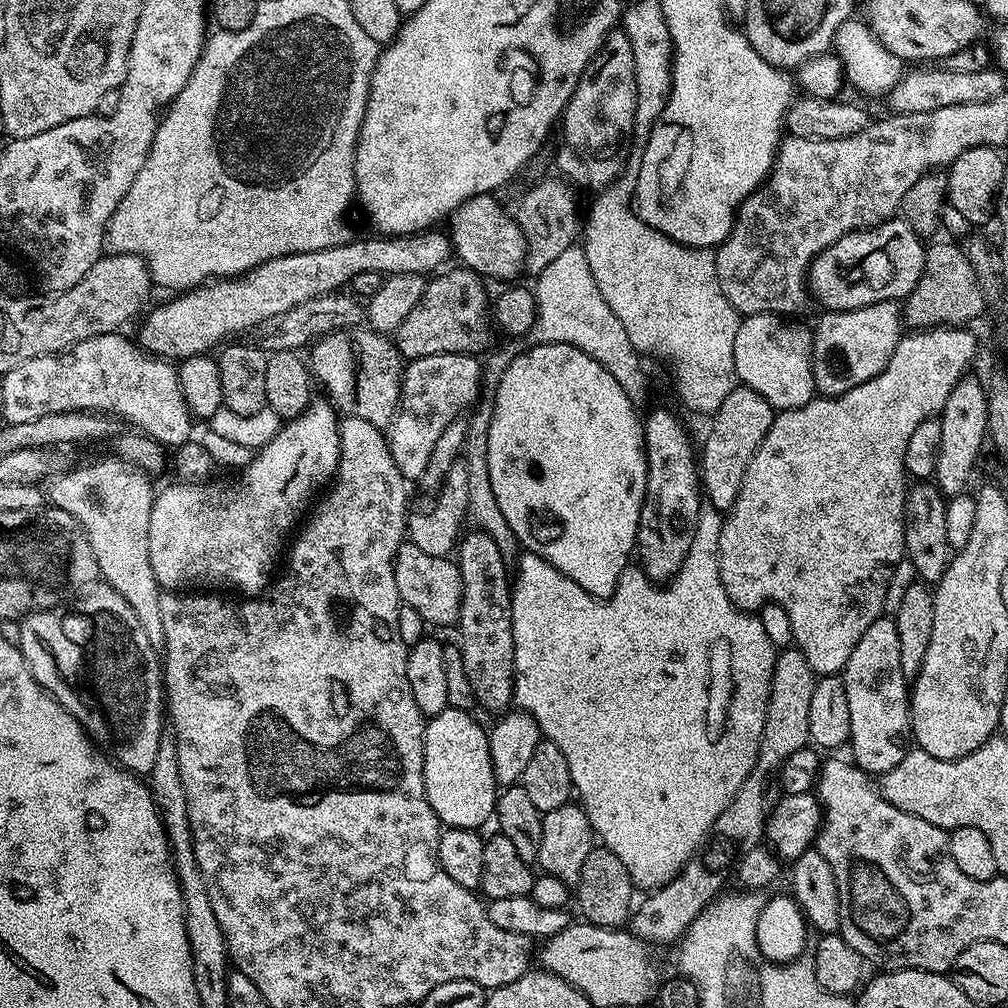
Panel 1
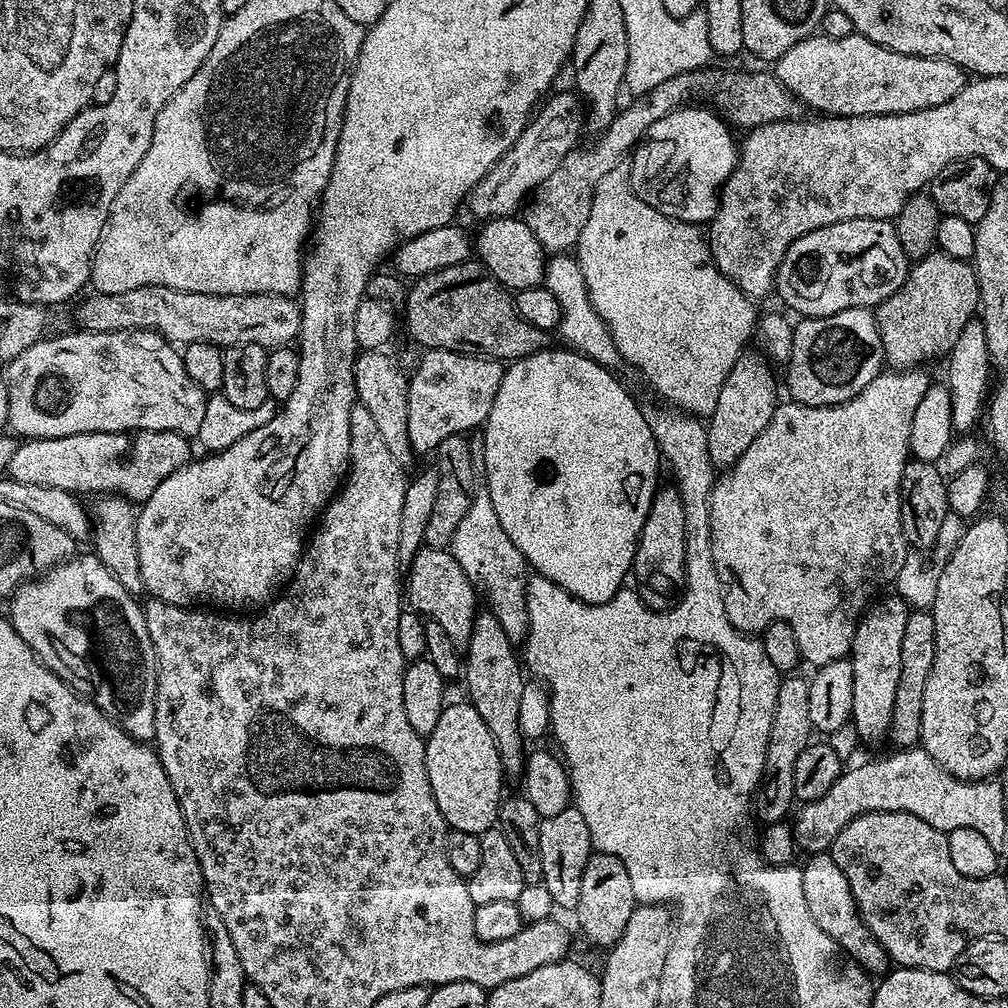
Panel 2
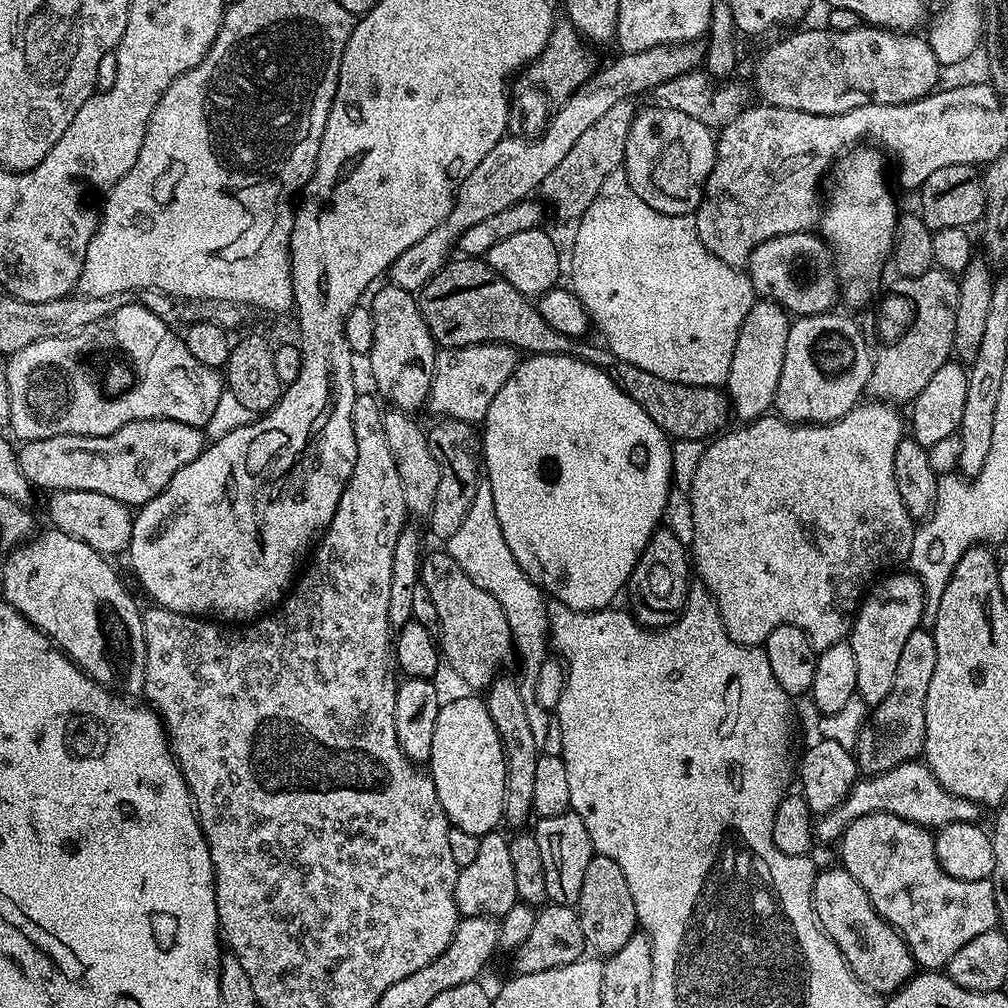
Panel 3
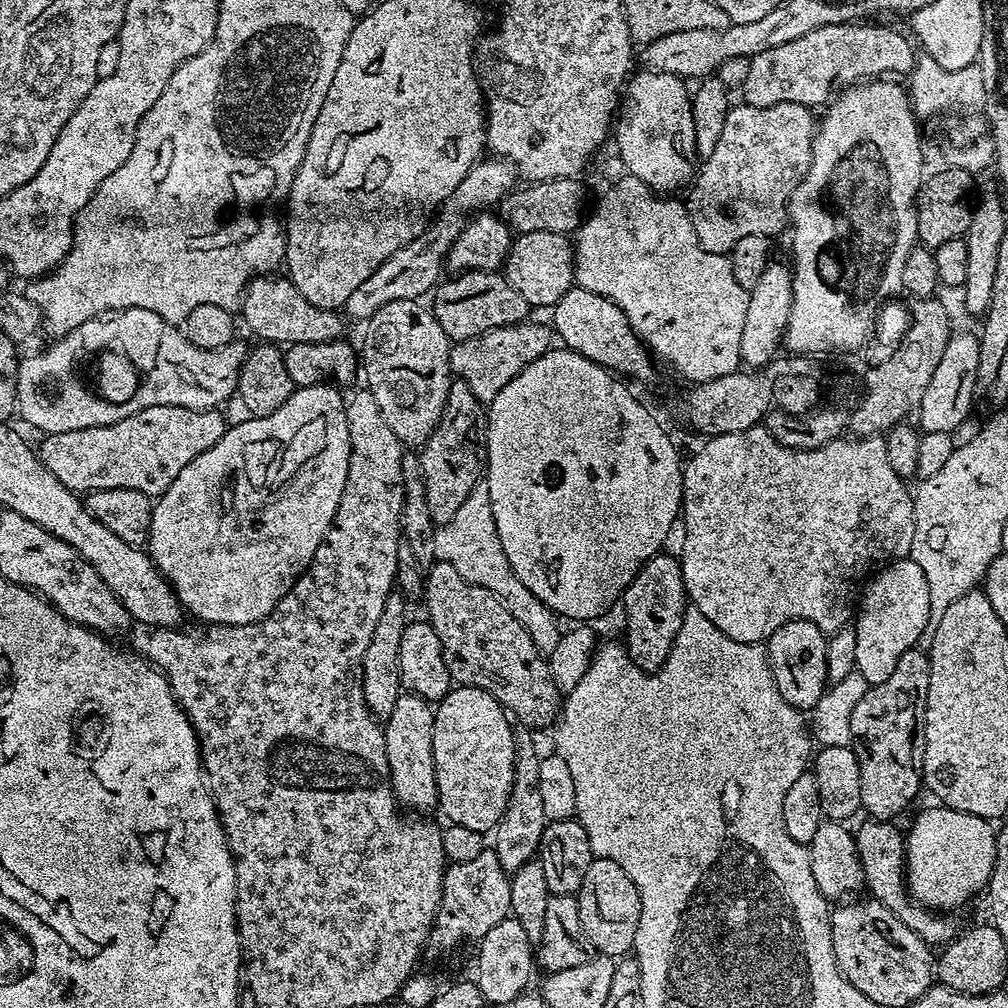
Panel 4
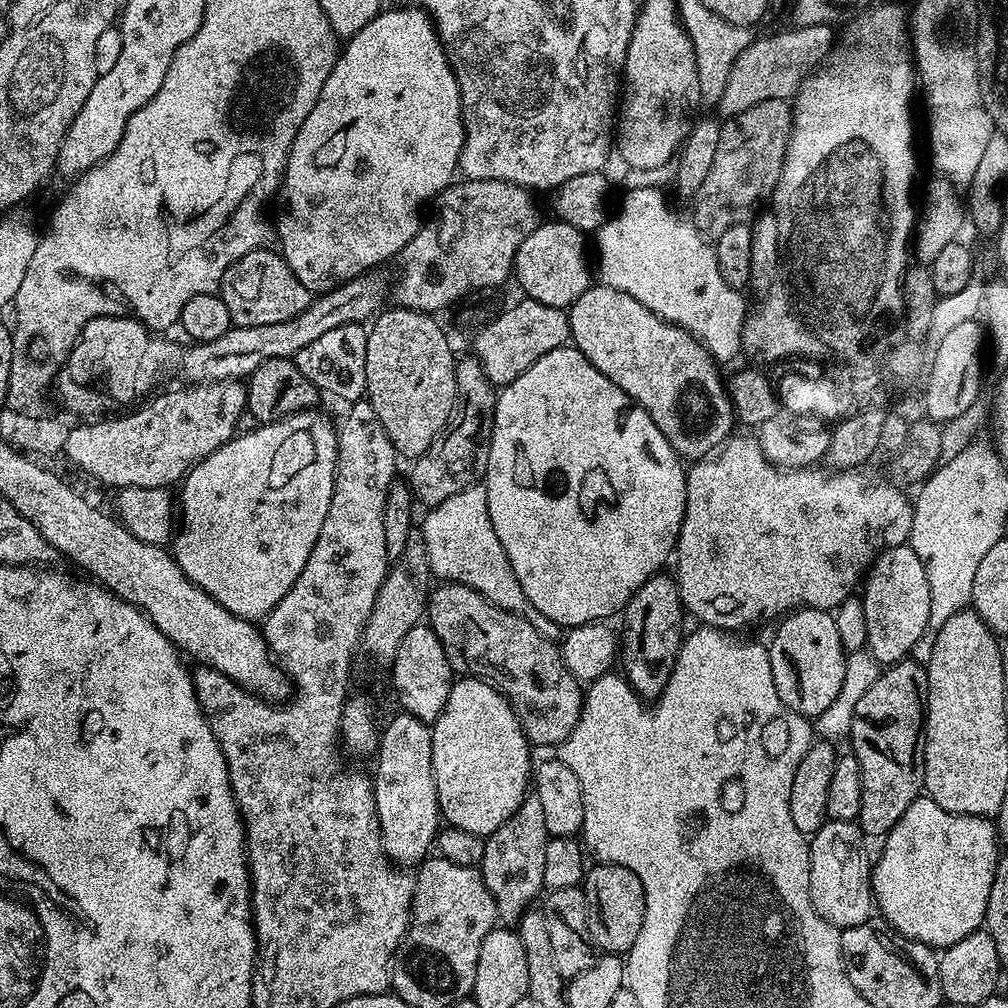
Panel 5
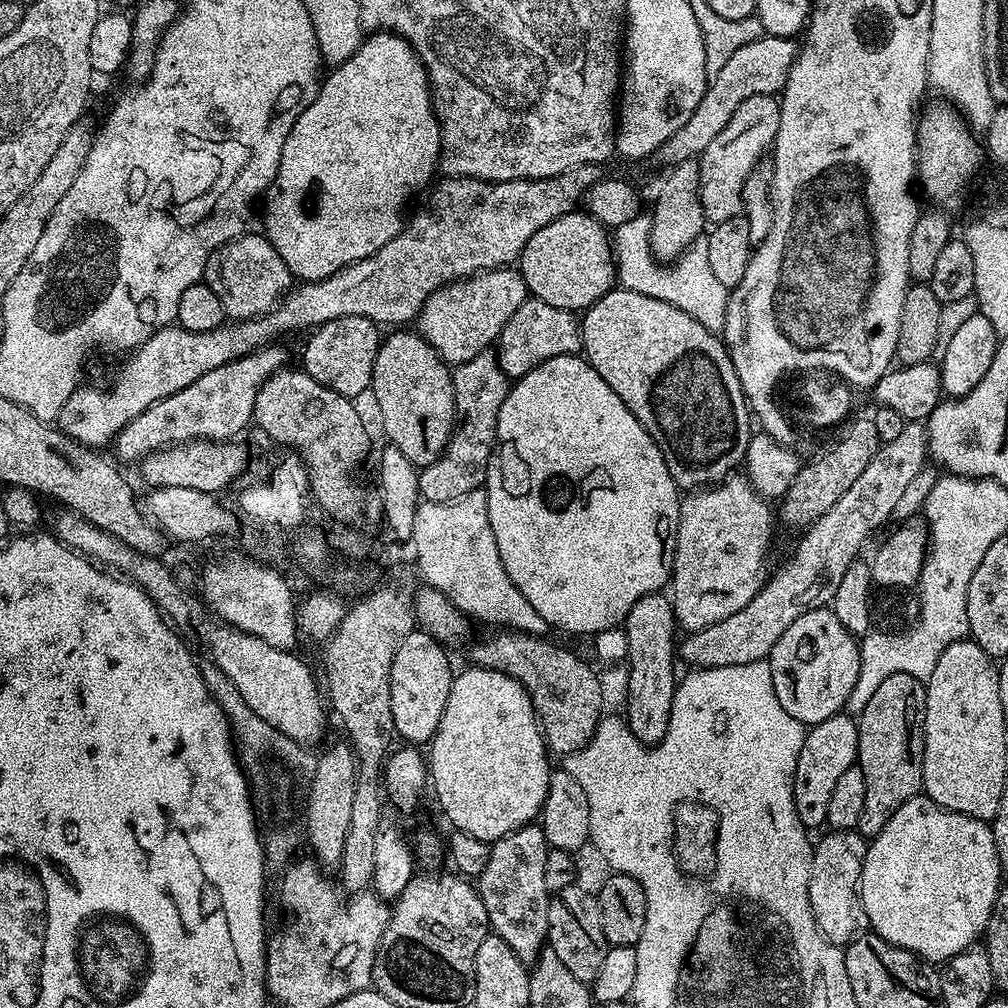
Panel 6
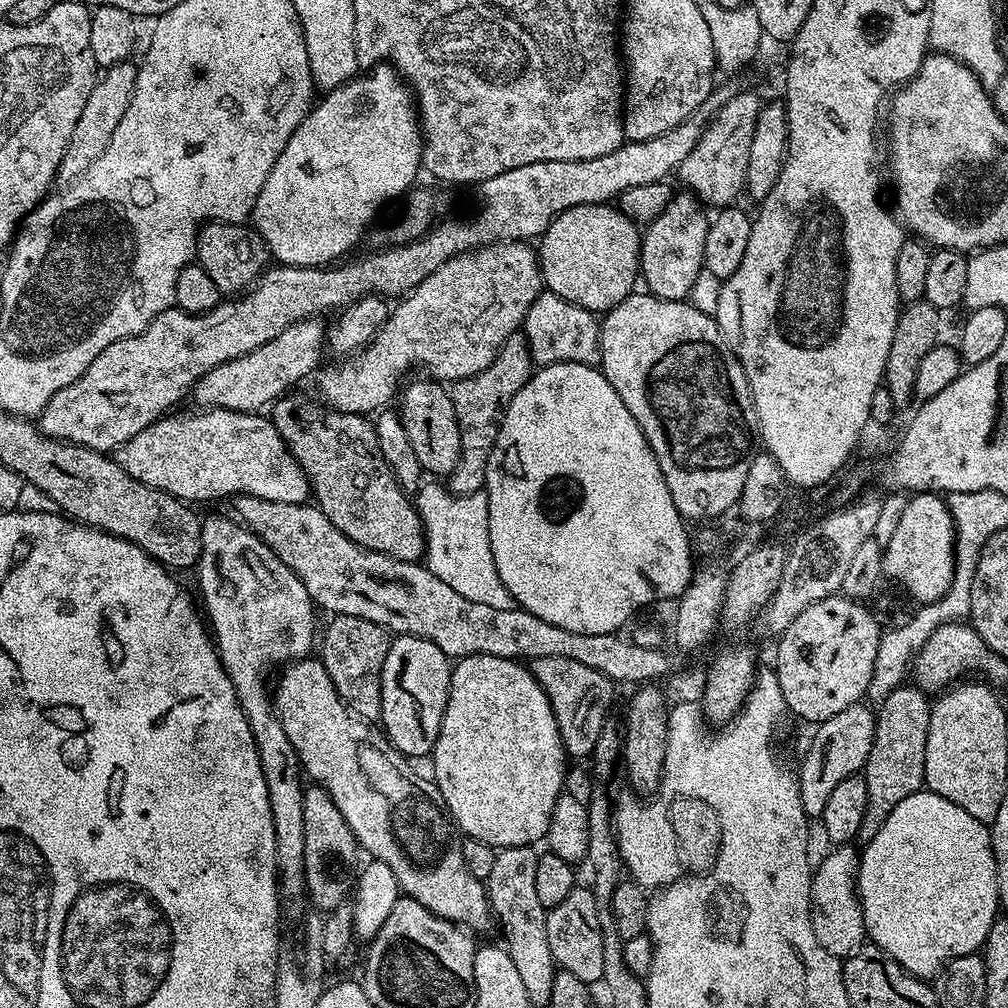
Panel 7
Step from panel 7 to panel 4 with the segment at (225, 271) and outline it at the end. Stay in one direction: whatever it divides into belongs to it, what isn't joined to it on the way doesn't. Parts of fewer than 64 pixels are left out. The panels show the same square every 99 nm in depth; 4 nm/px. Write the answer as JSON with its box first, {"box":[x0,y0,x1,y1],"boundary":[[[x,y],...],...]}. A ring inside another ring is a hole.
{"box":[240,276,345,344],"boundary":[[[264,276],[249,281],[241,295],[240,311],[245,324],[258,336],[257,339],[275,344],[309,344],[326,340],[341,339],[345,334],[345,319],[334,310],[325,311],[302,298],[297,288],[289,280],[278,279],[278,276]]]}

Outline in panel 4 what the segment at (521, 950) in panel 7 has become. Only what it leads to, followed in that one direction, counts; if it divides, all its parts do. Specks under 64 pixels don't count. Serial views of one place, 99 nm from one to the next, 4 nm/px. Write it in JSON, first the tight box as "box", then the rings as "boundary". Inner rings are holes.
{"box":[494,730,548,874],"boundary":[[[520,730],[516,737],[516,769],[514,782],[510,786],[510,798],[506,802],[506,810],[500,821],[496,823],[494,851],[498,862],[502,862],[504,871],[511,874],[526,861],[533,859],[539,853],[540,839],[544,833],[544,825],[548,823],[546,810],[542,810],[542,794],[538,791],[538,766],[542,759],[541,753],[536,753],[536,744],[532,741],[533,733]]]}

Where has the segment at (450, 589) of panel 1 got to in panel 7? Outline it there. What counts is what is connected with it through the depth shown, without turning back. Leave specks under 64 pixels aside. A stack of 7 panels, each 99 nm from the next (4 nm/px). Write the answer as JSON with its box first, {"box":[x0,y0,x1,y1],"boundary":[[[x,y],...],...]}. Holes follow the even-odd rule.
{"box":[530,658,614,757],"boundary":[[[538,658],[531,661],[530,667],[554,710],[565,753],[569,757],[591,757],[596,739],[612,712],[614,681],[606,678],[606,674],[598,674],[598,670],[583,662],[574,662],[571,658]]]}

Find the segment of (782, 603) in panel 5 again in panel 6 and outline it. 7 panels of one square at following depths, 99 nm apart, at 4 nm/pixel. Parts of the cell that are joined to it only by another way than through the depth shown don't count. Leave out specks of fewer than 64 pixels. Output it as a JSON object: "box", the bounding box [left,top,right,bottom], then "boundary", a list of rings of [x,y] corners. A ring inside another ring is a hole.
{"box":[670,474,774,633],"boundary":[[[732,474],[719,484],[689,491],[681,499],[670,599],[677,625],[685,633],[700,631],[729,618],[758,594],[770,576],[768,551],[772,548],[772,520],[774,524],[773,505],[752,489],[752,484],[743,474]]]}

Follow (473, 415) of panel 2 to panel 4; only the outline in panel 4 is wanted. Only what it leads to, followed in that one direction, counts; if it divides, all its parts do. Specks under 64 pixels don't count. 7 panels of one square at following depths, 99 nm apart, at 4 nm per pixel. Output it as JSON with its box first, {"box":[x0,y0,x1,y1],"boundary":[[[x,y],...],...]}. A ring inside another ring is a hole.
{"box":[448,319,553,404],"boundary":[[[527,319],[521,320],[519,324],[498,326],[494,330],[486,330],[474,338],[466,338],[451,345],[448,363],[452,365],[453,373],[464,380],[466,386],[470,386],[474,398],[478,398],[481,404],[491,404],[498,390],[506,386],[506,382],[522,374],[522,370],[526,370],[530,362],[542,358],[542,354],[553,347],[553,329],[547,323],[532,323],[531,319]]]}

